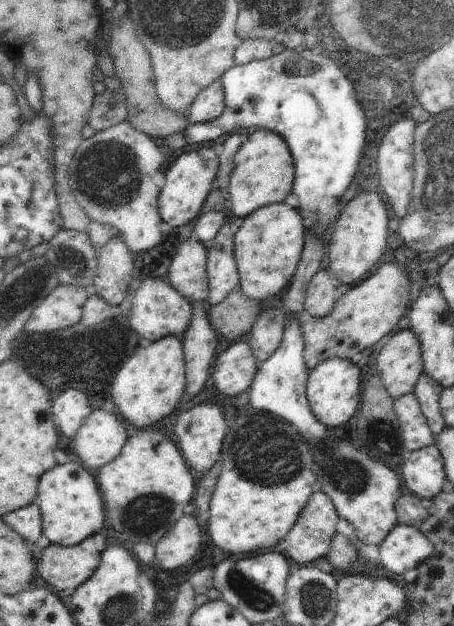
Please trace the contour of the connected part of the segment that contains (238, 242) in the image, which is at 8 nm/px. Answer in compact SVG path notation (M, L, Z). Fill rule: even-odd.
M285 202L263 206L243 220L234 235L234 256L240 277L239 288L248 298L263 301L289 285L302 258L306 228L299 211Z

